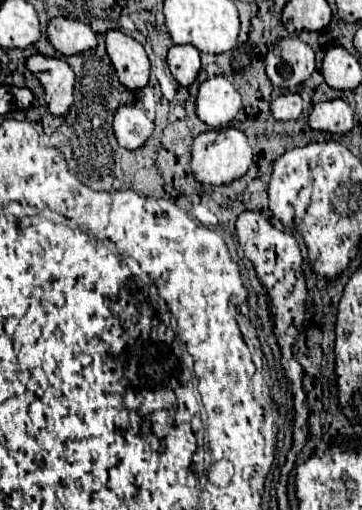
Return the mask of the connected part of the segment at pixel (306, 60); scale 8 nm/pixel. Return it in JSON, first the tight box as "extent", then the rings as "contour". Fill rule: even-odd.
{"extent":[264,38,314,86],"contour":[[[282,38],[264,56],[264,68],[274,86],[298,86],[314,72],[314,52],[300,38]]]}

